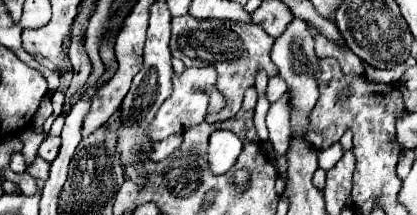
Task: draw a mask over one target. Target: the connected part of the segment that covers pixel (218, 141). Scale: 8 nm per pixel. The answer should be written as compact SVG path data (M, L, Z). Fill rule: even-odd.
M218 130L210 136L210 146L208 146L208 158L210 158L210 170L214 174L224 174L228 172L238 154L242 152L242 142L236 134Z

